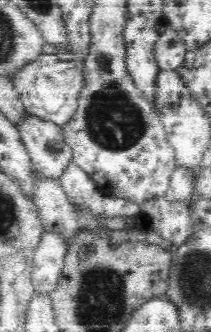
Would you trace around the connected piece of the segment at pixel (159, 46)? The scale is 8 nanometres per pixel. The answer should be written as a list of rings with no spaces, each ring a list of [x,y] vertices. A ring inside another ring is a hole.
[[[168,28],[153,46],[153,59],[161,71],[176,71],[186,61],[189,49],[179,40],[175,30]]]

